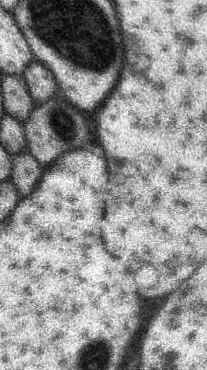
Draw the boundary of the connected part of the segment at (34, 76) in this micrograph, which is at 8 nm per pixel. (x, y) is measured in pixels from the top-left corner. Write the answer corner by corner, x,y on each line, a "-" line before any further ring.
33,60
23,72
31,98
35,105
47,102
49,98
53,98
59,91
58,82
55,80
53,73
39,60

